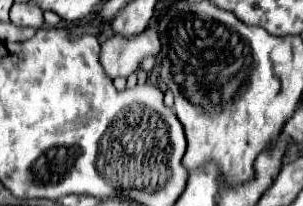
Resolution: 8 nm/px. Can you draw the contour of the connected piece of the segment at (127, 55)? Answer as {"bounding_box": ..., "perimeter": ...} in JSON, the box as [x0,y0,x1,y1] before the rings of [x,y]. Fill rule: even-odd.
{"bounding_box":[99,29,161,79],"perimeter":[[[147,29],[133,39],[123,39],[119,35],[113,35],[101,43],[99,61],[109,79],[129,77],[145,57],[157,55],[159,49],[161,43],[155,29]]]}

